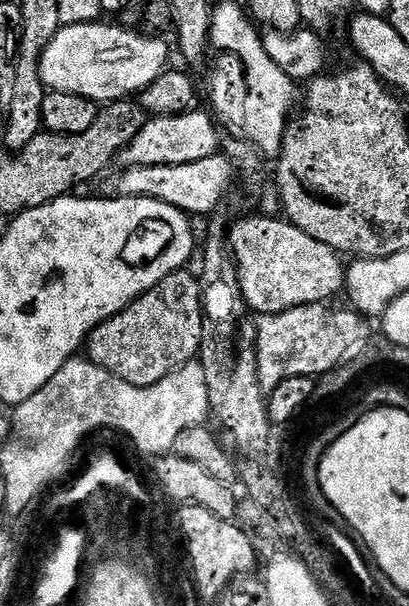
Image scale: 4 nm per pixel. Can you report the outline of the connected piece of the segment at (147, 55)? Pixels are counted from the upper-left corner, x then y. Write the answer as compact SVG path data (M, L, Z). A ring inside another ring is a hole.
M103 24L60 28L39 61L39 74L48 90L81 95L96 103L122 101L134 98L168 68L165 42L142 37L119 25Z

